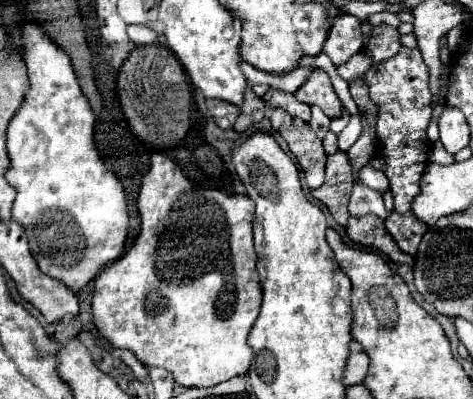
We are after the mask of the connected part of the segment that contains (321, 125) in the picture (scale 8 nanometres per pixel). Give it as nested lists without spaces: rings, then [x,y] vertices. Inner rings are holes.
[[[313,107],[313,121],[309,123],[309,127],[311,127],[313,133],[323,141],[325,135],[327,135],[327,131],[329,131],[329,117],[327,117],[321,109]]]

